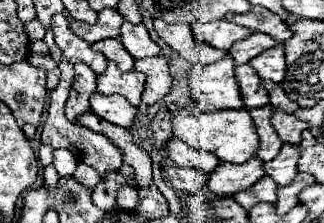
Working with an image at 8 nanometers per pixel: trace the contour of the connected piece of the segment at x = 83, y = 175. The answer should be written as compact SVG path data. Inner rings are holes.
M83 163L77 165L73 177L75 177L77 181L81 181L83 185L87 185L87 187L95 187L95 185L101 181L101 175L99 175L95 169L91 169L89 165L83 165Z

